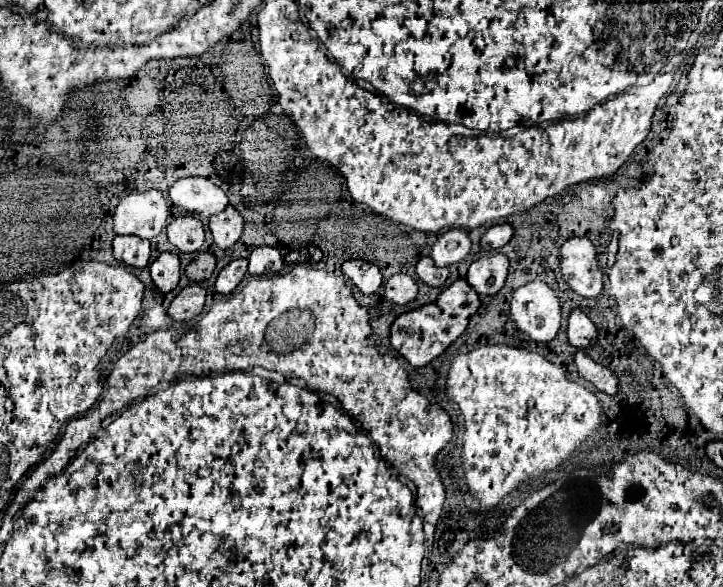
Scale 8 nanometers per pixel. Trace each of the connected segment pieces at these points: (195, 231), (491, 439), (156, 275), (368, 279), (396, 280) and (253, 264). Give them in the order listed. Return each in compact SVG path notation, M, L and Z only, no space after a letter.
M194 216L174 218L168 226L168 240L180 252L198 252L204 242L204 226Z
M486 344L458 356L448 374L446 394L460 406L460 412L464 414L466 432L462 460L466 482L470 492L480 500L484 508L496 506L524 480L558 468L576 450L576 446L580 446L590 436L590 432L600 426L602 416L598 398L584 386L568 380L560 366L550 364L536 352L510 348L506 344Z
M174 252L160 254L150 266L150 274L152 274L154 284L162 292L172 292L180 282L180 258L178 258L178 254L174 254Z
M348 260L342 264L342 272L356 284L362 294L374 294L382 286L382 274L378 266L366 260Z
M394 274L386 282L386 298L394 304L408 304L416 298L418 286L408 274Z
M258 246L250 254L248 272L252 276L268 276L268 274L280 272L282 266L284 266L284 258L278 252L278 248L274 248L274 246Z

